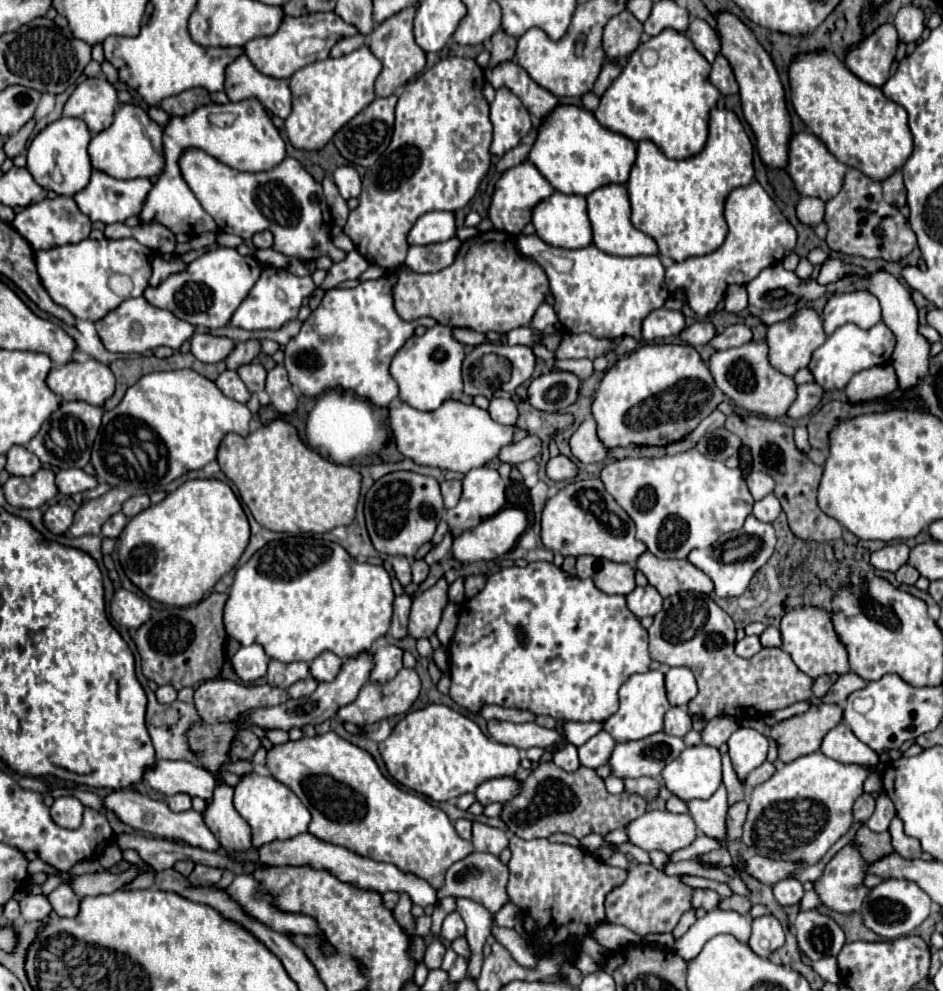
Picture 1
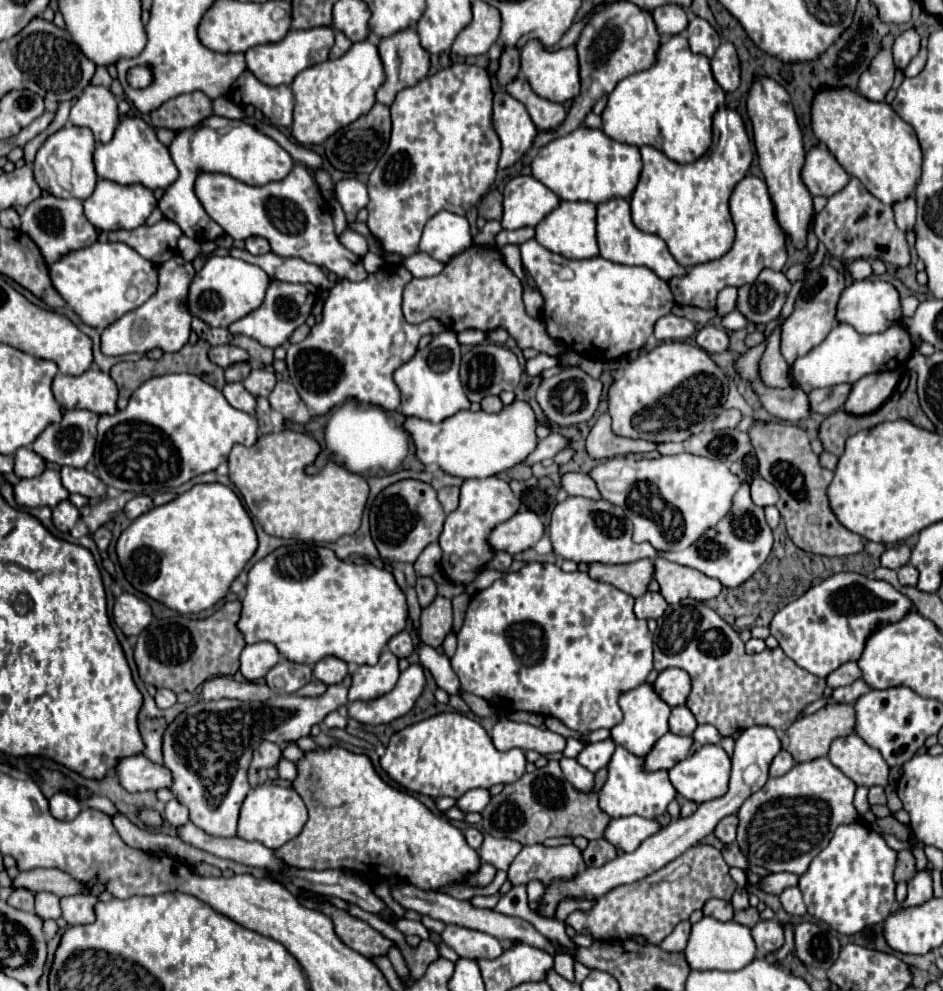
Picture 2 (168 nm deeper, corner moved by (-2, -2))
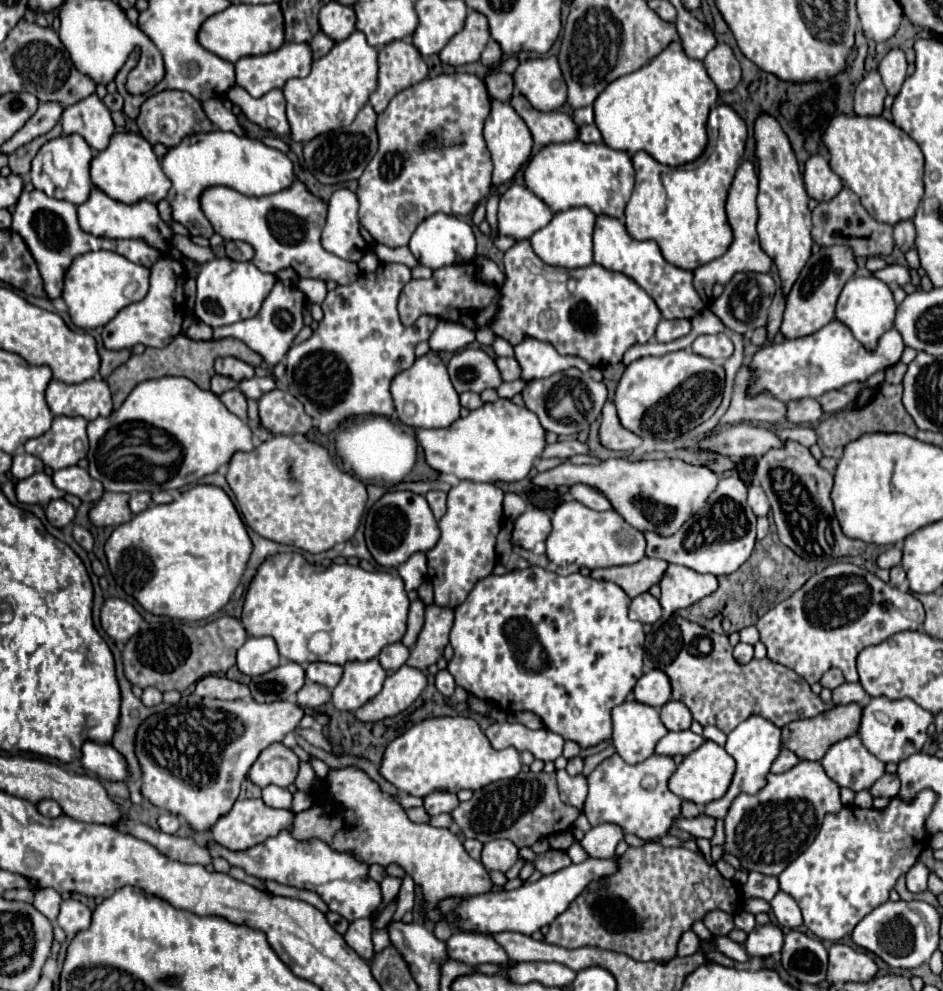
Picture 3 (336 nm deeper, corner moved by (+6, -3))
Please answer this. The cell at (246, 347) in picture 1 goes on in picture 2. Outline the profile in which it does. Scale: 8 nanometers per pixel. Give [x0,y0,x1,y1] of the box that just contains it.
[226,363,250,383]

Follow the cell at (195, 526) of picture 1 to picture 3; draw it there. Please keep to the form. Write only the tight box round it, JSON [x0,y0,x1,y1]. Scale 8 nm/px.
[104,486,252,622]

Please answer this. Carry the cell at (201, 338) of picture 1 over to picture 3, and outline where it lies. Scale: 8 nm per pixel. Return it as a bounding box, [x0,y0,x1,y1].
[214,356,254,382]

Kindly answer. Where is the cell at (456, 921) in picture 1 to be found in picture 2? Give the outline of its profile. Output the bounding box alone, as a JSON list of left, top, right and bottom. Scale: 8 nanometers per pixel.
[442,925,504,959]

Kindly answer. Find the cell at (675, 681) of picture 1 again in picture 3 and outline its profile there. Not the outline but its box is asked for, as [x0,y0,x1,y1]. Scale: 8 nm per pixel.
[634,670,672,708]

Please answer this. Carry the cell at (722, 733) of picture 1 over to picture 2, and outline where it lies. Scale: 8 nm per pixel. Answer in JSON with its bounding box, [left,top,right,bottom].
[694,725,720,745]

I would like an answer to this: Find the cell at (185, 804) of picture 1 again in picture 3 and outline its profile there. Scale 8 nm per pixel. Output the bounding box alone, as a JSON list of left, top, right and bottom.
[158,812,180,834]

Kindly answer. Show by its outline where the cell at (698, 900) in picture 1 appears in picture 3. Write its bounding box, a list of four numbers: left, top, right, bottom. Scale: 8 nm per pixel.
[704,910,734,934]

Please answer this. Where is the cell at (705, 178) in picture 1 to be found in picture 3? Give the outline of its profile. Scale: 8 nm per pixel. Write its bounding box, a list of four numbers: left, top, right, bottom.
[626,104,746,270]

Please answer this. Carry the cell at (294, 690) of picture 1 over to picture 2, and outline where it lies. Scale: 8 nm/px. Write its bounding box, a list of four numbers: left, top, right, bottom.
[298,679,328,697]

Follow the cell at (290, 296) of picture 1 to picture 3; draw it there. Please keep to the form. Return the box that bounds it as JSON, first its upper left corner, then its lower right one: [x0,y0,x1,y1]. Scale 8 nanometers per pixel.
[214,282,306,366]

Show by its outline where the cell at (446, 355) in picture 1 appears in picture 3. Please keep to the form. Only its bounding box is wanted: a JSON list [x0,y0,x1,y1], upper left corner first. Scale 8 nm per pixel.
[390,350,460,428]

